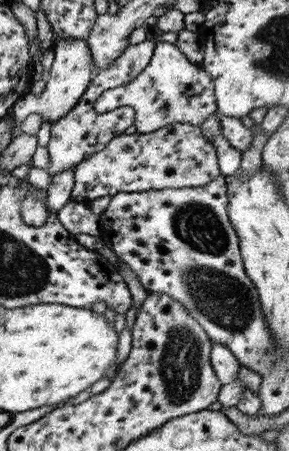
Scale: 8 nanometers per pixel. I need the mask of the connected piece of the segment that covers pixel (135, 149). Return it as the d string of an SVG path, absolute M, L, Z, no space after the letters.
M173 123L145 134L121 133L113 137L103 150L78 162L73 169L70 200L89 204L100 196L121 191L205 186L219 175L215 147L202 135L200 127Z

